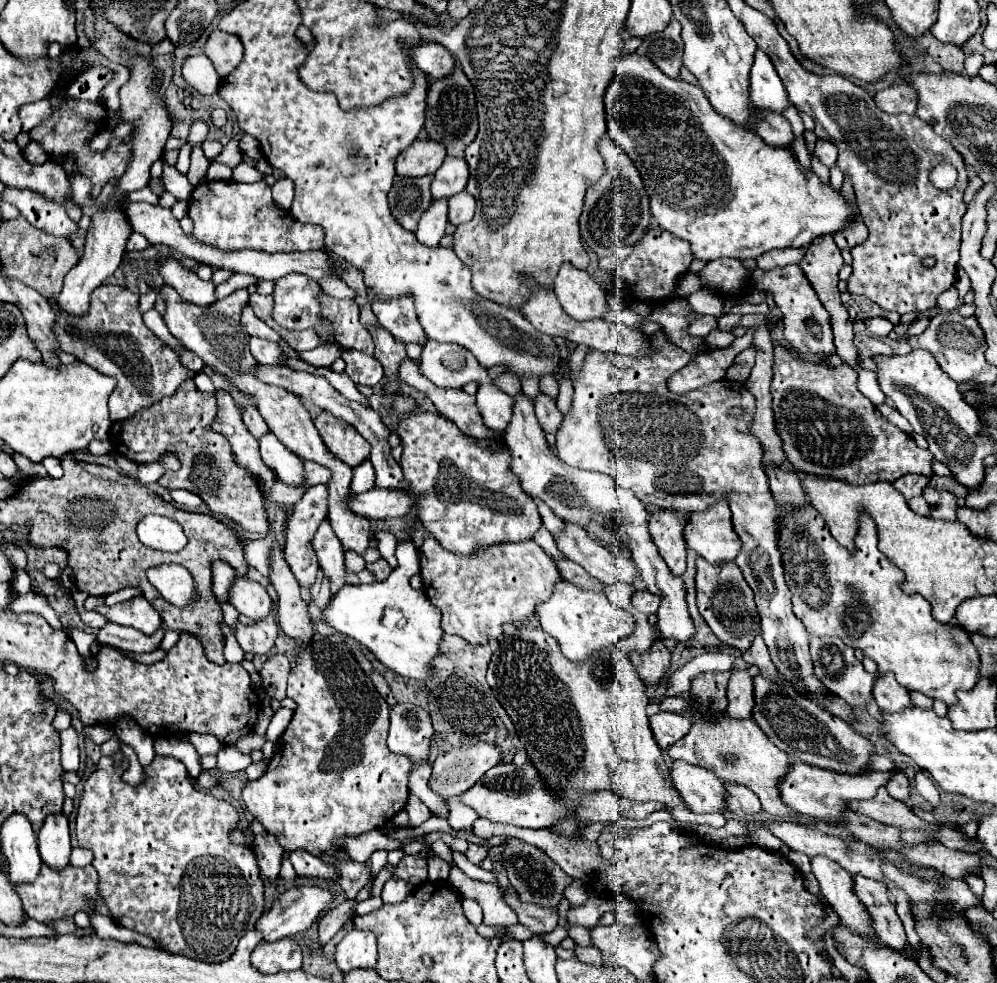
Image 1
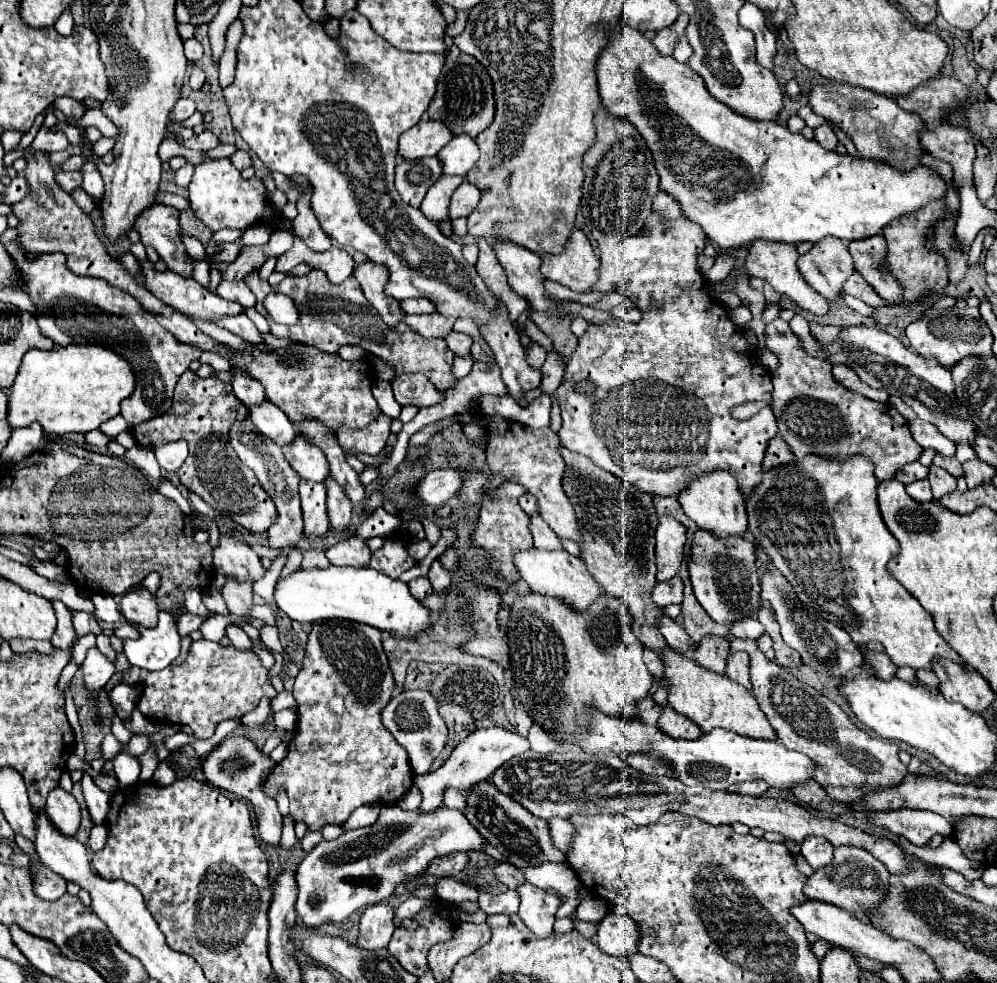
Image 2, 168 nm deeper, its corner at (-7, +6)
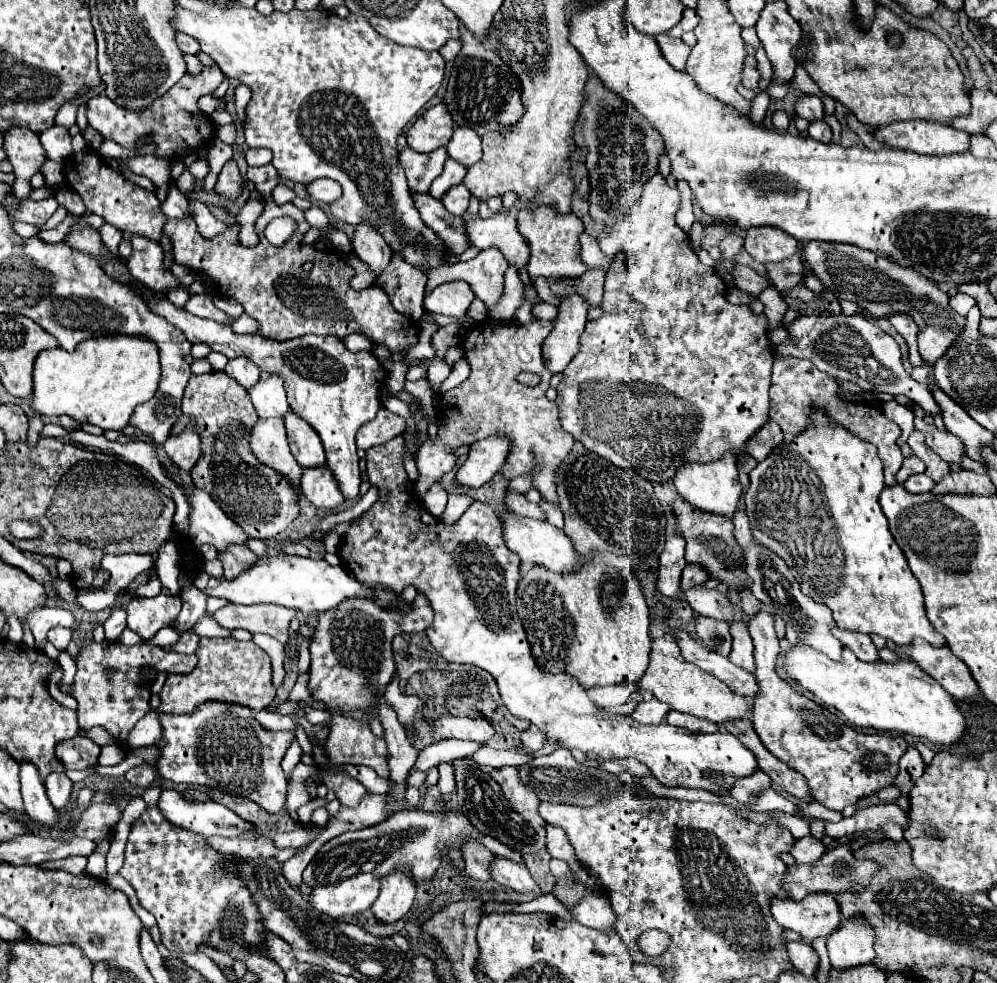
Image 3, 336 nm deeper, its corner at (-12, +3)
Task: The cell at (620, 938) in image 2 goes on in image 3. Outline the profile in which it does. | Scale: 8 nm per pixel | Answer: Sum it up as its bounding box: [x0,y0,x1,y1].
[570,891,618,933]

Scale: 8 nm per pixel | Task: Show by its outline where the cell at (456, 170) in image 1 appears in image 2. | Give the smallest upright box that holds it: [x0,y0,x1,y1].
[437,134,479,176]

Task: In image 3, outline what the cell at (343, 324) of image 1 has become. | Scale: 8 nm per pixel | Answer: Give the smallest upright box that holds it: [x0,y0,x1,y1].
[164,165,418,353]

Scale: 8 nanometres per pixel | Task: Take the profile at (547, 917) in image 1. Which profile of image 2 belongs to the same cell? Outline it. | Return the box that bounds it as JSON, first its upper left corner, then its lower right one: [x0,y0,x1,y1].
[493,862,525,888]

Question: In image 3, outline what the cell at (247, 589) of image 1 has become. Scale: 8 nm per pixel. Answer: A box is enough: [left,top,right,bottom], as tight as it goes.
[186,487,248,553]

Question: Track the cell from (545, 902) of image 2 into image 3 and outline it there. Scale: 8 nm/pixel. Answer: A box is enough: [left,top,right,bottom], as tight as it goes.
[490,857,540,895]

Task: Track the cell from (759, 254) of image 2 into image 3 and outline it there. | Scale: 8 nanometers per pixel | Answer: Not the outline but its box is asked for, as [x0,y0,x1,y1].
[744,227,798,265]

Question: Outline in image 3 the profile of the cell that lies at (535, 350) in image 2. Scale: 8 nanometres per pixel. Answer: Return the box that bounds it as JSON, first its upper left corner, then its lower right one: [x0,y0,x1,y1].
[414,321,574,507]

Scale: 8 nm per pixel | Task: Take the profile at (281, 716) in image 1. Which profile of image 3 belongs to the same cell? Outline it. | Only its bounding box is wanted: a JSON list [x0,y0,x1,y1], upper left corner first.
[212,603,294,643]

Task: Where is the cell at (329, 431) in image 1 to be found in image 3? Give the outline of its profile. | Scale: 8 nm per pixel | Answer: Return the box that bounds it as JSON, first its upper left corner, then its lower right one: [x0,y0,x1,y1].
[356,407,406,449]

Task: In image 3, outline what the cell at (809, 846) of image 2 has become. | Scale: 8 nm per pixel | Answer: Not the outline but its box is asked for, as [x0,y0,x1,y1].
[790,837,826,863]

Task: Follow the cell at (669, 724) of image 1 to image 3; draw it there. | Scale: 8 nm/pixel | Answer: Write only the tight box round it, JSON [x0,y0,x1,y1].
[666,711,722,733]

